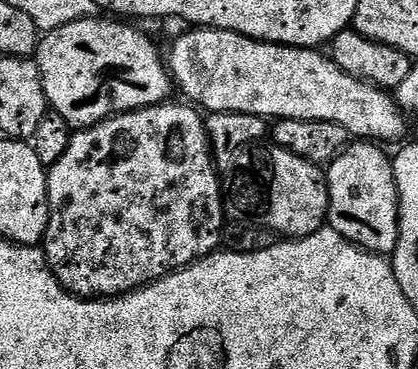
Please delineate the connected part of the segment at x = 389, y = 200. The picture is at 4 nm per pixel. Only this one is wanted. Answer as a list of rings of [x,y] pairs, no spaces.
[[[356,140],[329,162],[327,225],[346,240],[372,254],[391,256],[400,235],[400,197],[392,158],[383,145],[372,140]]]

